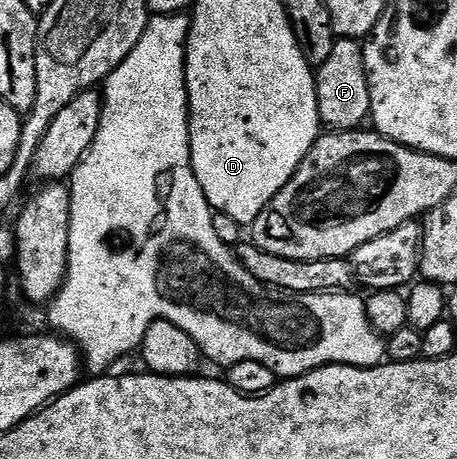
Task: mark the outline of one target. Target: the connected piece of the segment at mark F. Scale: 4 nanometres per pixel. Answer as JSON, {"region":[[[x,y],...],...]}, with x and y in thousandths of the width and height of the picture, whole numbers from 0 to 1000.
{"region":[[[783,85],[733,87],[709,139],[694,144],[687,163],[696,261],[722,285],[783,285],[810,255],[810,192],[796,137],[796,98]]]}

